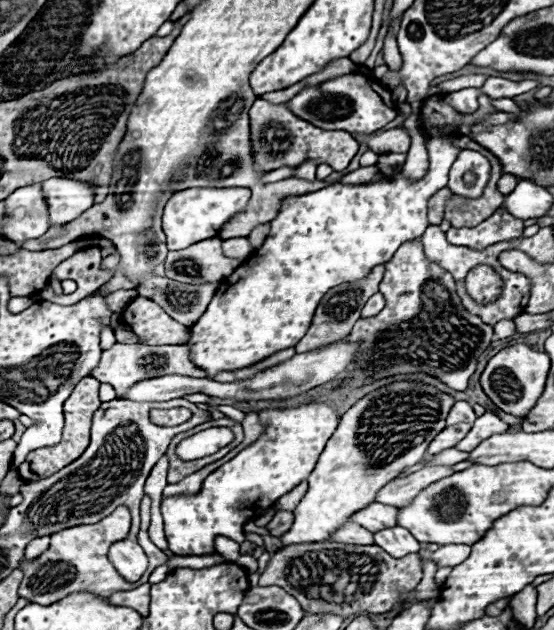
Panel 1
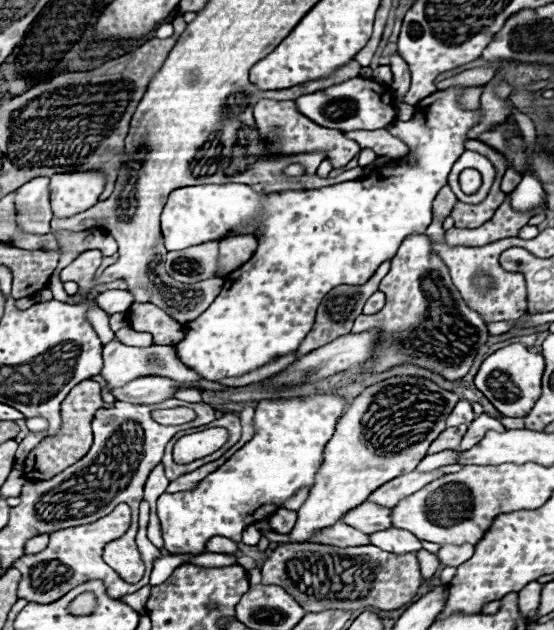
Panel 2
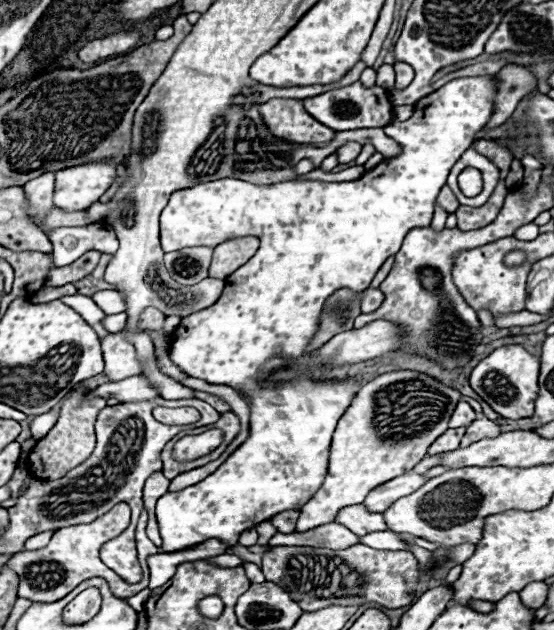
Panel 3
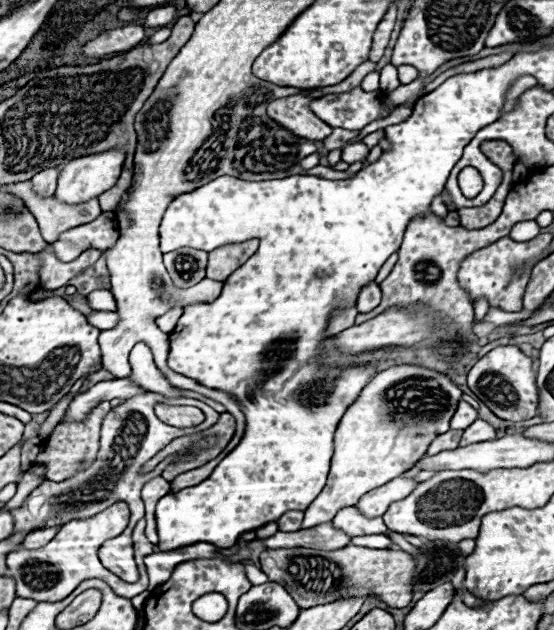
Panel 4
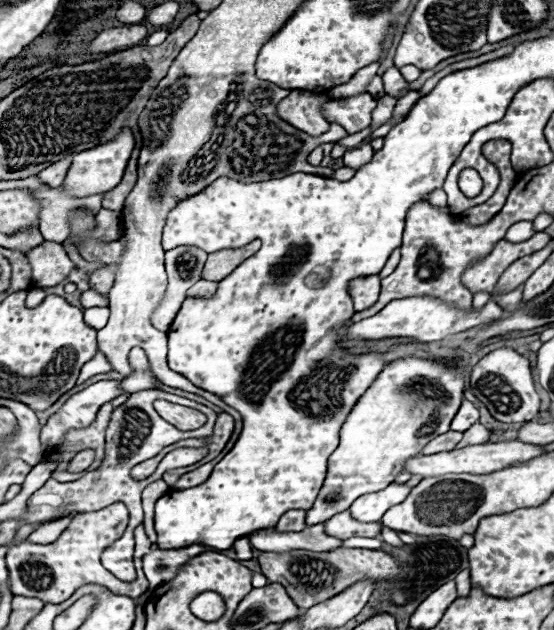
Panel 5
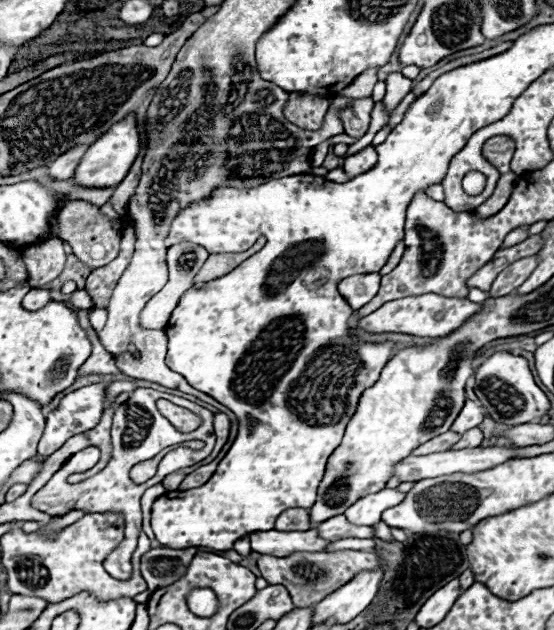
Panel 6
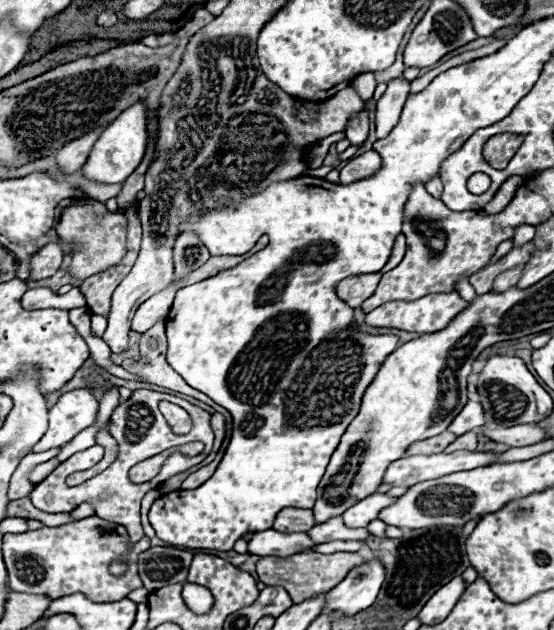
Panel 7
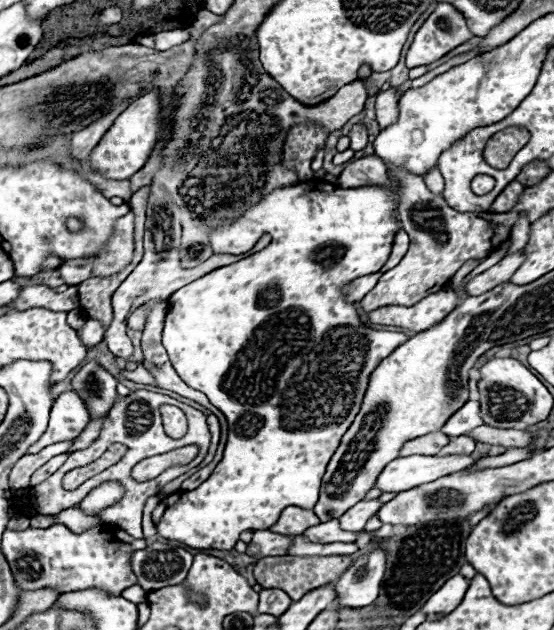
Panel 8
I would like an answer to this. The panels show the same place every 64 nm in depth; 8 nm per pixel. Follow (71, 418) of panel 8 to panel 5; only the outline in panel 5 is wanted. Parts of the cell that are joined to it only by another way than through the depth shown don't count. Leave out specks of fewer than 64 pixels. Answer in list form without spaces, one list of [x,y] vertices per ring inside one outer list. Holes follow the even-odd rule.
[[[102,380],[70,396],[66,404],[56,414],[52,414],[46,426],[42,428],[42,434],[40,434],[42,452],[44,454],[52,452],[54,446],[62,440],[66,430],[88,426],[104,402],[110,402],[122,394],[126,392],[120,388],[120,380]]]

